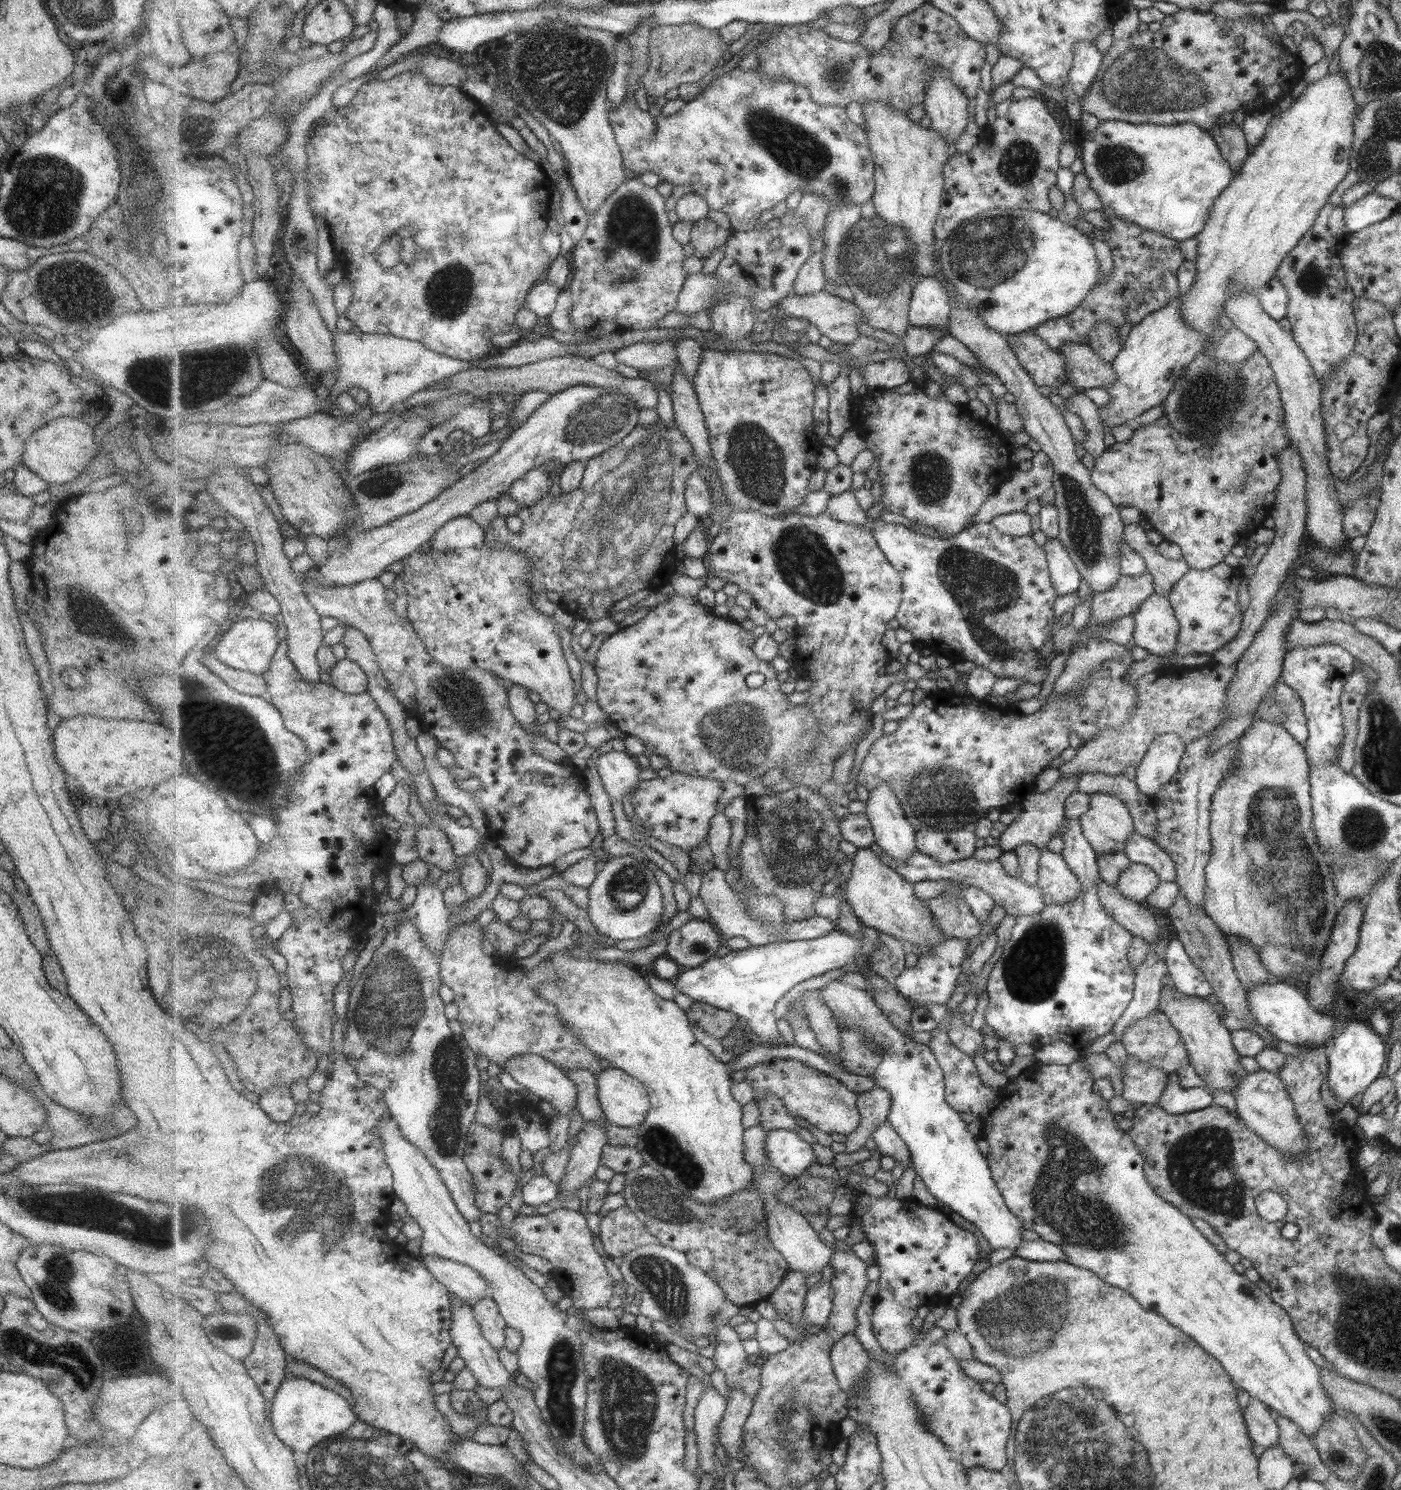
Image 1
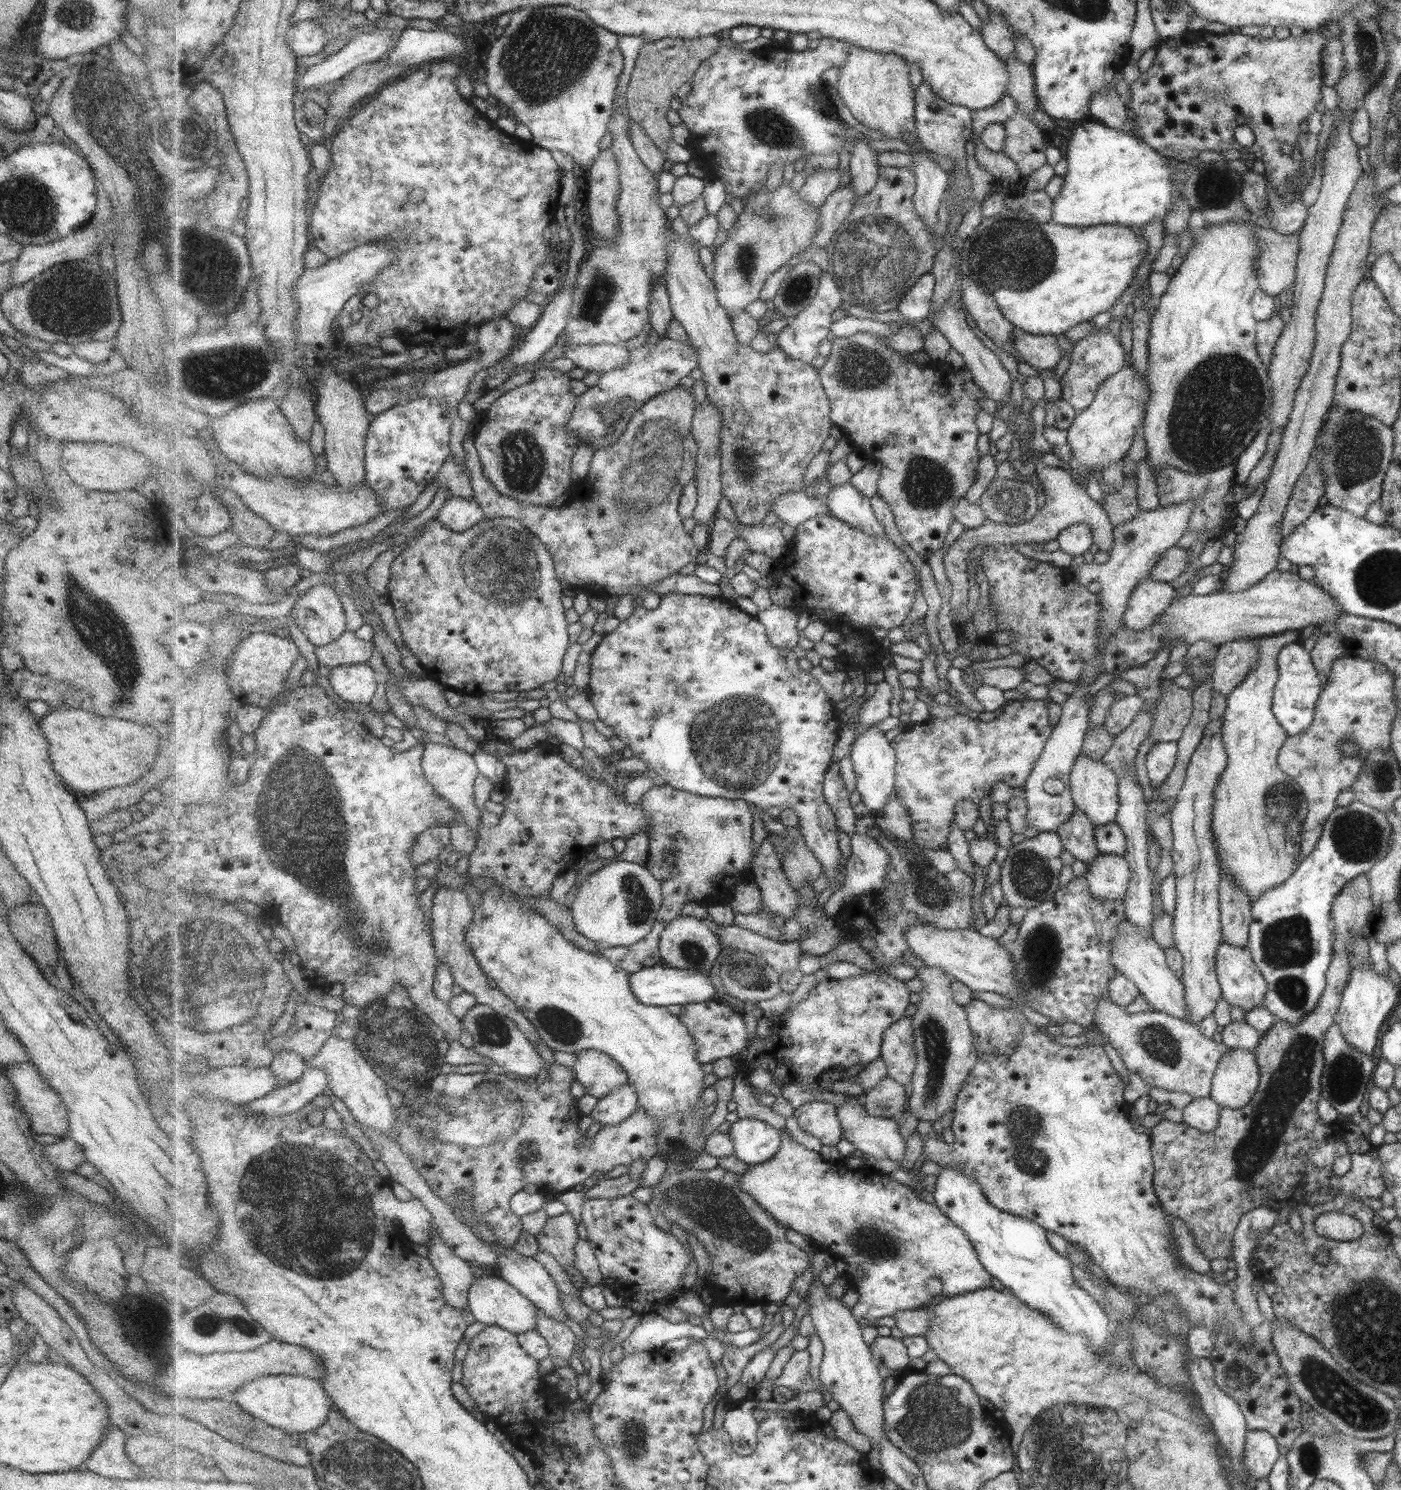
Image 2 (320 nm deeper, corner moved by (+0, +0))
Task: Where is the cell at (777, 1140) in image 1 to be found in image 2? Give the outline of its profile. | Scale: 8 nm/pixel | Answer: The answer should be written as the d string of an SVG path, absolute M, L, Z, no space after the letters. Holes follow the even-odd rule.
M739 1118L727 1133L734 1142L734 1154L749 1165L767 1162L782 1143L782 1131L752 1118Z

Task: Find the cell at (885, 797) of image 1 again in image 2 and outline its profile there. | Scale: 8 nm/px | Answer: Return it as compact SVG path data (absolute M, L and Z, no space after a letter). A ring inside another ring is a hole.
M873 725L873 728L865 730L853 741L850 756L857 780L856 788L861 794L861 801L865 804L866 811L874 814L880 813L896 789L898 759L892 741L887 740L883 730L879 730L876 725Z

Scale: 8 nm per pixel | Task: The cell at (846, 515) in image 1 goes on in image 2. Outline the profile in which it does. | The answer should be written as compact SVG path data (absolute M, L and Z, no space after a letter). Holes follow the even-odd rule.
M804 491L781 494L771 506L771 513L777 515L780 525L786 524L796 530L801 524L816 519L819 514L833 515L827 496L813 498Z

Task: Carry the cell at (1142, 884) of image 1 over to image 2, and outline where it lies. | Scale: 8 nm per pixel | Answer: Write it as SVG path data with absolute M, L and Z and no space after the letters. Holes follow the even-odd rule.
M1097 853L1085 863L1084 879L1098 900L1122 900L1130 882L1129 864L1122 856Z

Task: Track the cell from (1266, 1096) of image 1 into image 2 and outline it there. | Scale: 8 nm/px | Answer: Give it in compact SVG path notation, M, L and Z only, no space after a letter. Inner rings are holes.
M1228 1049L1217 1062L1208 1096L1222 1108L1241 1108L1254 1096L1258 1078L1258 1064L1253 1052Z

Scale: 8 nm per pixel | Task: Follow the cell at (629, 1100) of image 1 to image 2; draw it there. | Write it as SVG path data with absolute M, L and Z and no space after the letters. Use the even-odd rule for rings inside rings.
M587 1049L577 1053L577 1064L575 1064L576 1080L585 1088L585 1093L597 1099L607 1096L614 1088L619 1088L631 1079L621 1064L611 1058L610 1054L597 1049Z

